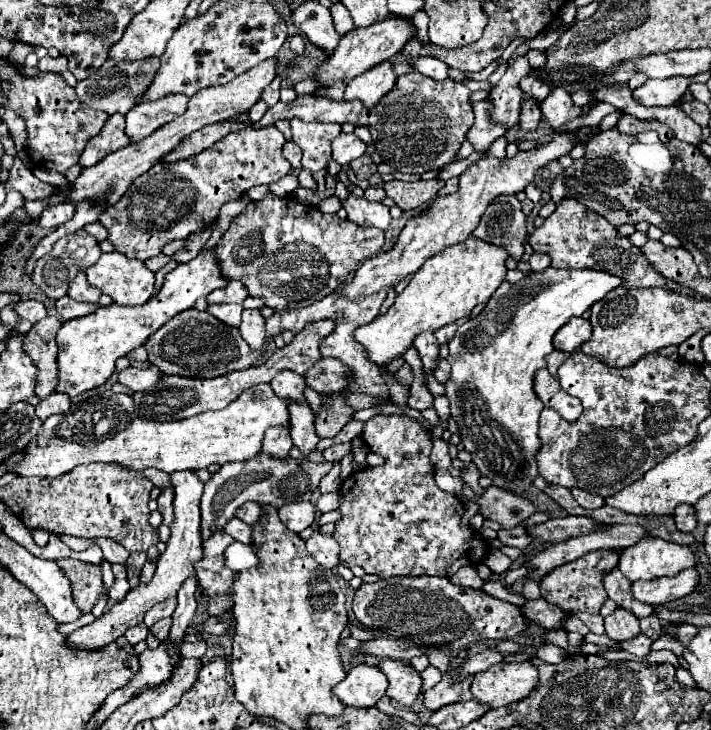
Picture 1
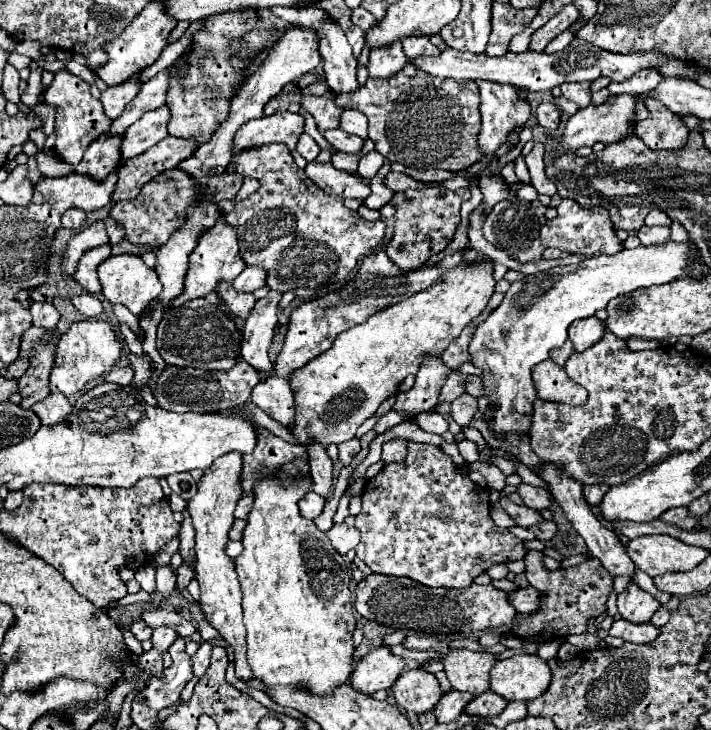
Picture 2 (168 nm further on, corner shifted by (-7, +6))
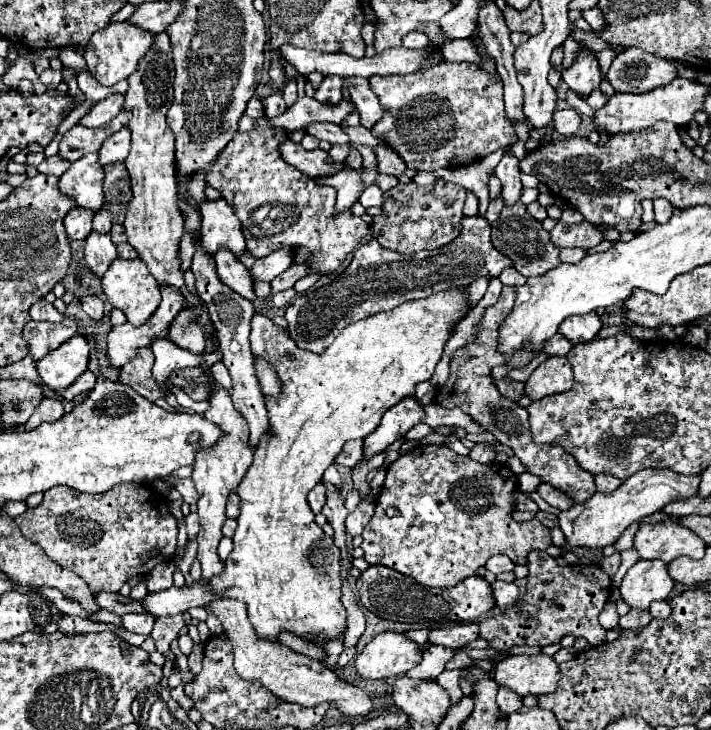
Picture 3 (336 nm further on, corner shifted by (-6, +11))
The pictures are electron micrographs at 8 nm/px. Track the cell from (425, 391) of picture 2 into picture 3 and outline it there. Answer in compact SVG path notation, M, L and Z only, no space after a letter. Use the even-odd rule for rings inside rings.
M407 396L395 406L391 406L383 414L377 430L365 438L365 458L363 460L371 458L373 454L383 452L391 442L399 440L409 428L419 424L423 416L425 416L423 404L415 396Z

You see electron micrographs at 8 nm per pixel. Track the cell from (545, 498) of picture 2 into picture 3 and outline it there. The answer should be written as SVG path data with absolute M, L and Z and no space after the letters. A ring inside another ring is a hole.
M539 484L537 494L539 494L547 504L551 504L551 506L555 506L555 508L559 508L559 510L567 510L567 508L573 506L563 492L559 492L557 488L553 488L553 486L549 486L549 484Z

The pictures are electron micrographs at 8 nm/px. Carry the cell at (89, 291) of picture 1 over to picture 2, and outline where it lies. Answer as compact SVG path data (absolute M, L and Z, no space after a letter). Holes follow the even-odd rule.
M102 245L102 247L96 247L88 253L84 253L84 257L78 261L78 267L76 267L76 273L74 273L74 279L84 287L88 289L90 293L98 295L102 291L100 287L100 281L98 281L98 275L96 275L96 269L98 265L112 255L112 245Z

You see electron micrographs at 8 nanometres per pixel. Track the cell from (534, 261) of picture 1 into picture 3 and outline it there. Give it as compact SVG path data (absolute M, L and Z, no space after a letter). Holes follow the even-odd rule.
M563 248L559 254L561 262L579 262L587 252L581 248Z

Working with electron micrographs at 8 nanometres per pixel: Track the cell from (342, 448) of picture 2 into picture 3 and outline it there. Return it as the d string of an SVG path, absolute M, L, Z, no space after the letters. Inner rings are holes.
M349 440L349 442L343 446L341 454L335 458L335 464L353 468L361 458L363 458L363 440Z

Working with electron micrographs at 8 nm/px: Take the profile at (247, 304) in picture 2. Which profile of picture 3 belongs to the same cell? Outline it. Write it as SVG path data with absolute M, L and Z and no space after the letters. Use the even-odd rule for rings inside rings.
M219 248L215 254L215 264L217 264L217 276L223 284L227 284L231 290L235 290L239 296L247 298L249 302L255 302L255 290L253 290L253 280L247 272L247 268L227 252L227 248Z

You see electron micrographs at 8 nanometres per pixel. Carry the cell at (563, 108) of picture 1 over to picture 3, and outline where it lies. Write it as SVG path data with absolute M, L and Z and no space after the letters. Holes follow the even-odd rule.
M579 56L579 62L575 60L575 64L561 74L561 80L577 94L583 94L583 96L591 94L593 90L597 90L599 82L601 82L597 58L595 56L589 56L589 58Z

